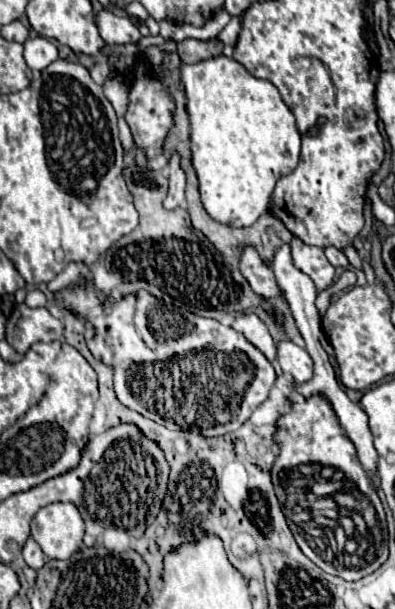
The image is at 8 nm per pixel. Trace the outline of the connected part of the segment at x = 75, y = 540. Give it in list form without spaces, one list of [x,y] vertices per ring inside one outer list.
[[[51,503],[31,523],[31,537],[49,559],[69,559],[83,547],[85,521],[73,503]]]

